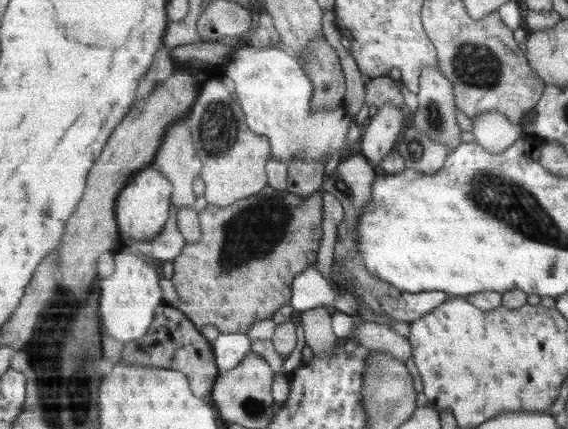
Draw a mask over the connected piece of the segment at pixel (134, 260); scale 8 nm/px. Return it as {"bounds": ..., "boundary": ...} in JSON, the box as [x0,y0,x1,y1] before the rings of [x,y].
{"bounds":[99,252,165,342],"boundary":[[[114,252],[115,268],[110,277],[100,279],[99,311],[101,327],[120,342],[144,338],[154,322],[156,314],[165,305],[161,287],[161,275],[140,254]]]}

